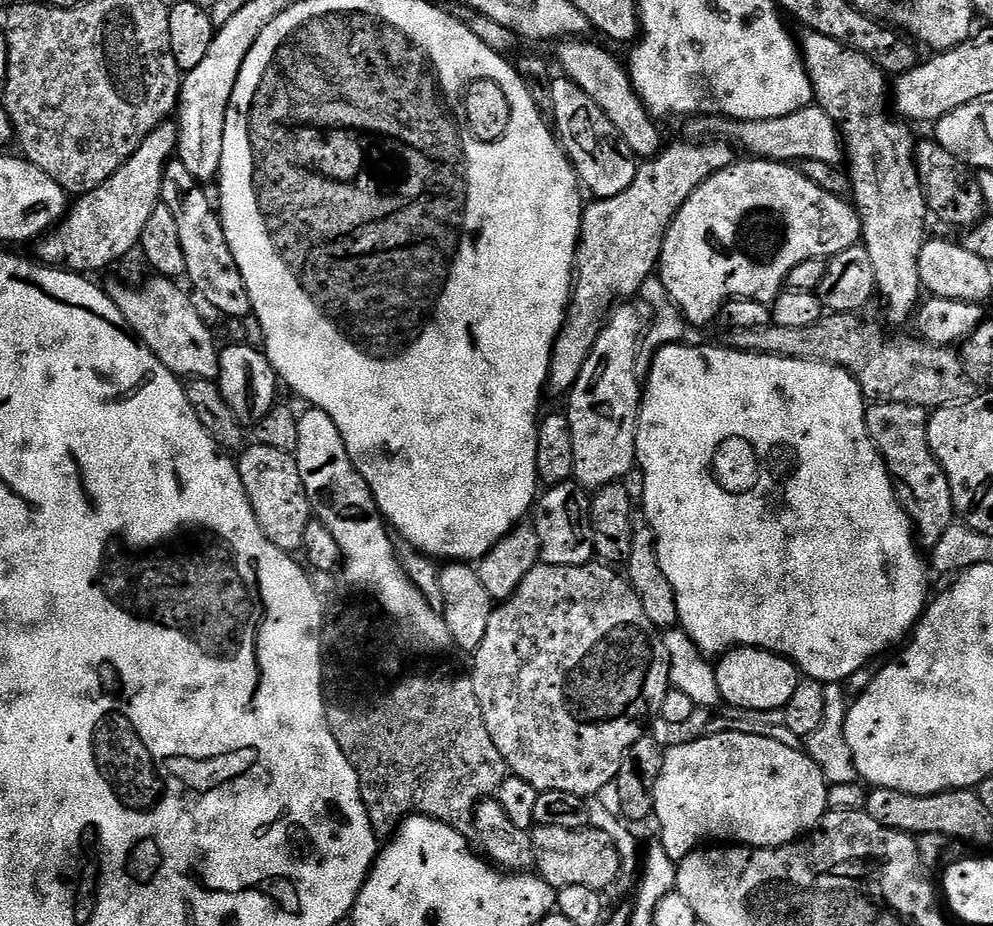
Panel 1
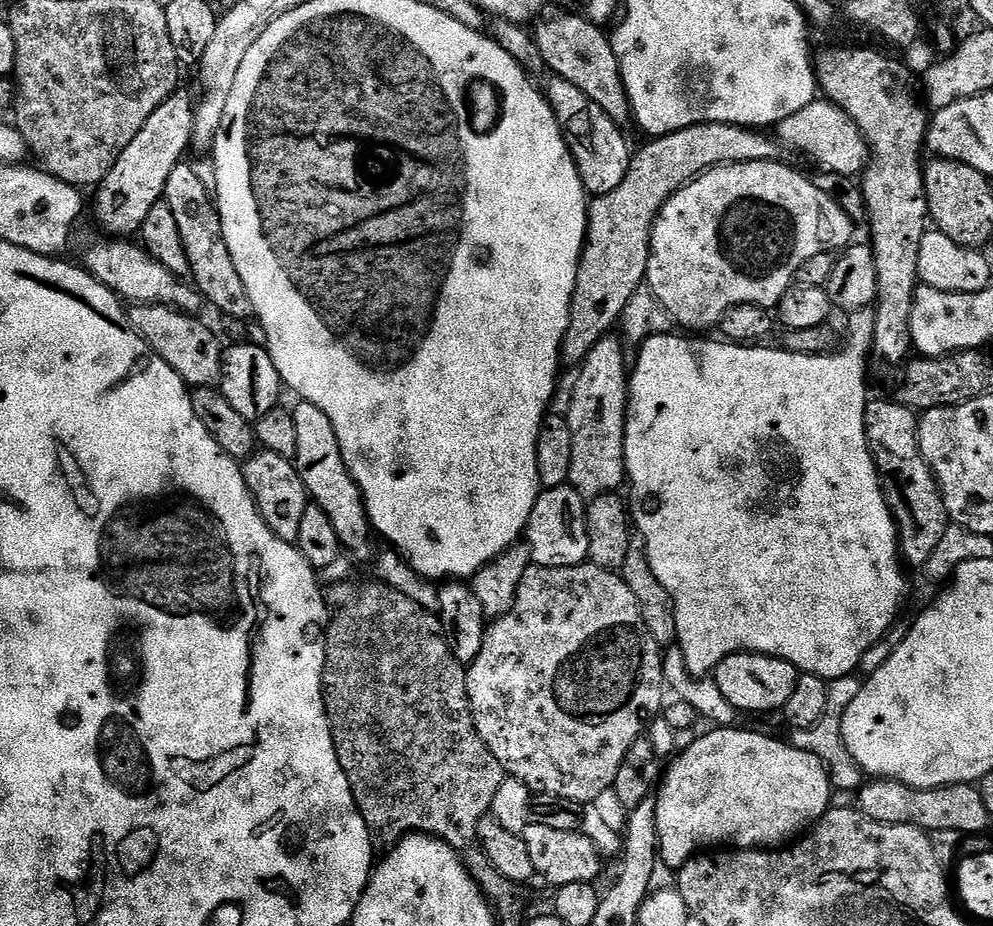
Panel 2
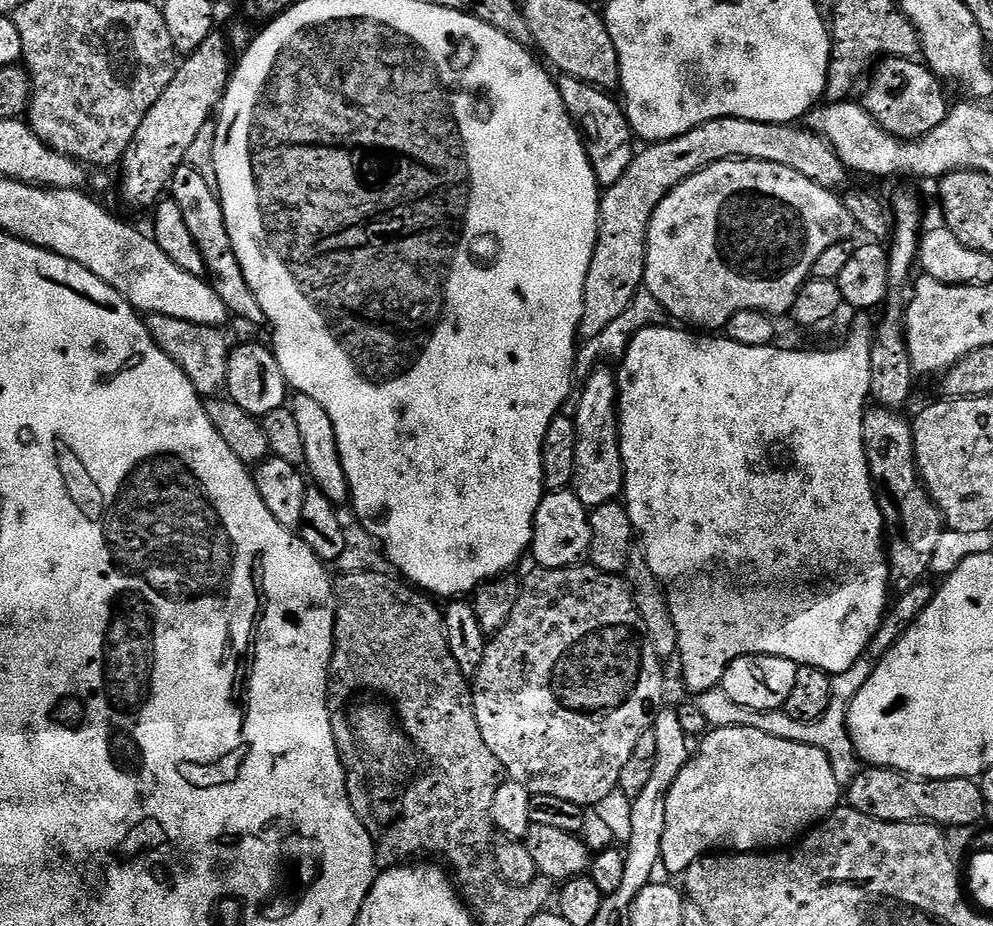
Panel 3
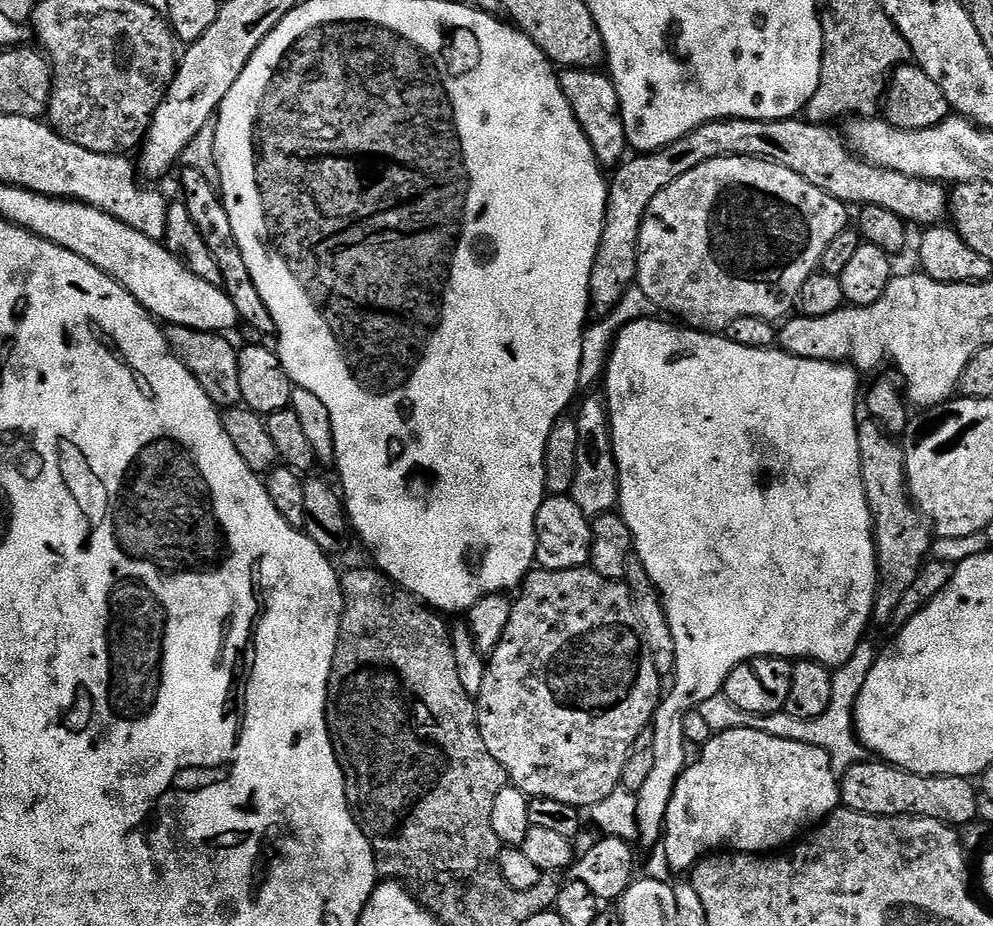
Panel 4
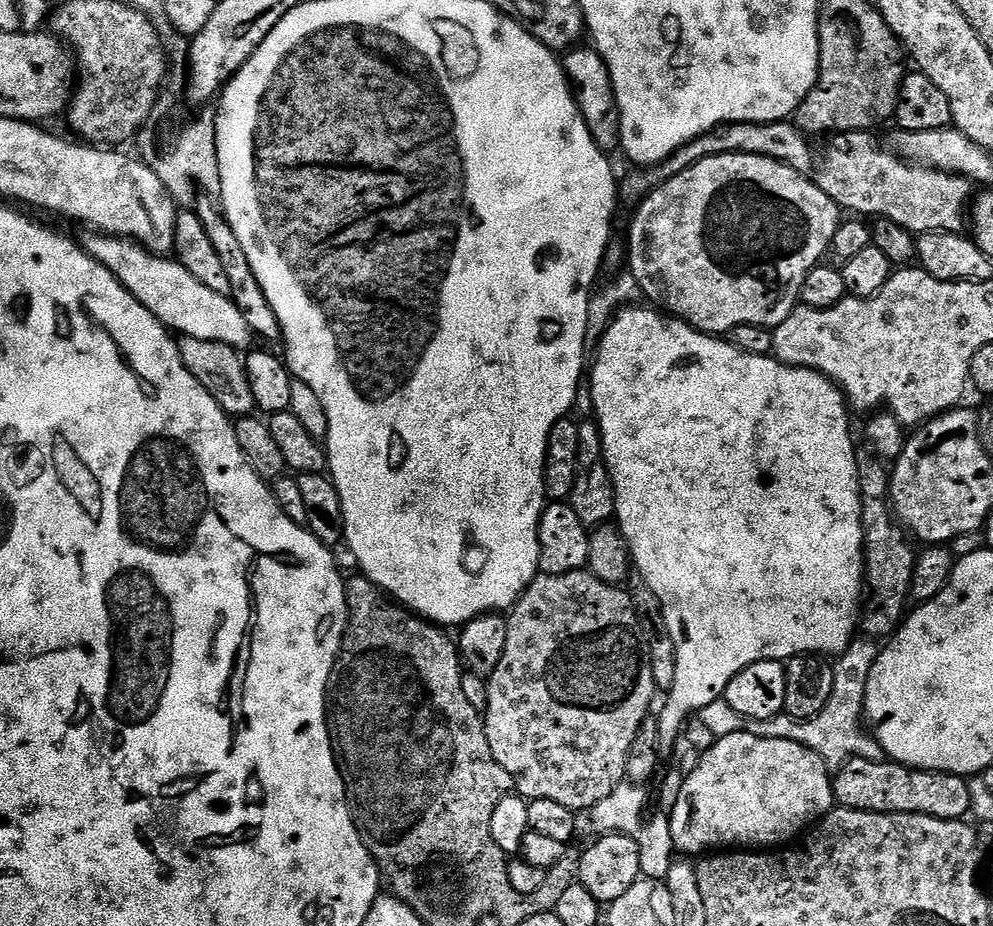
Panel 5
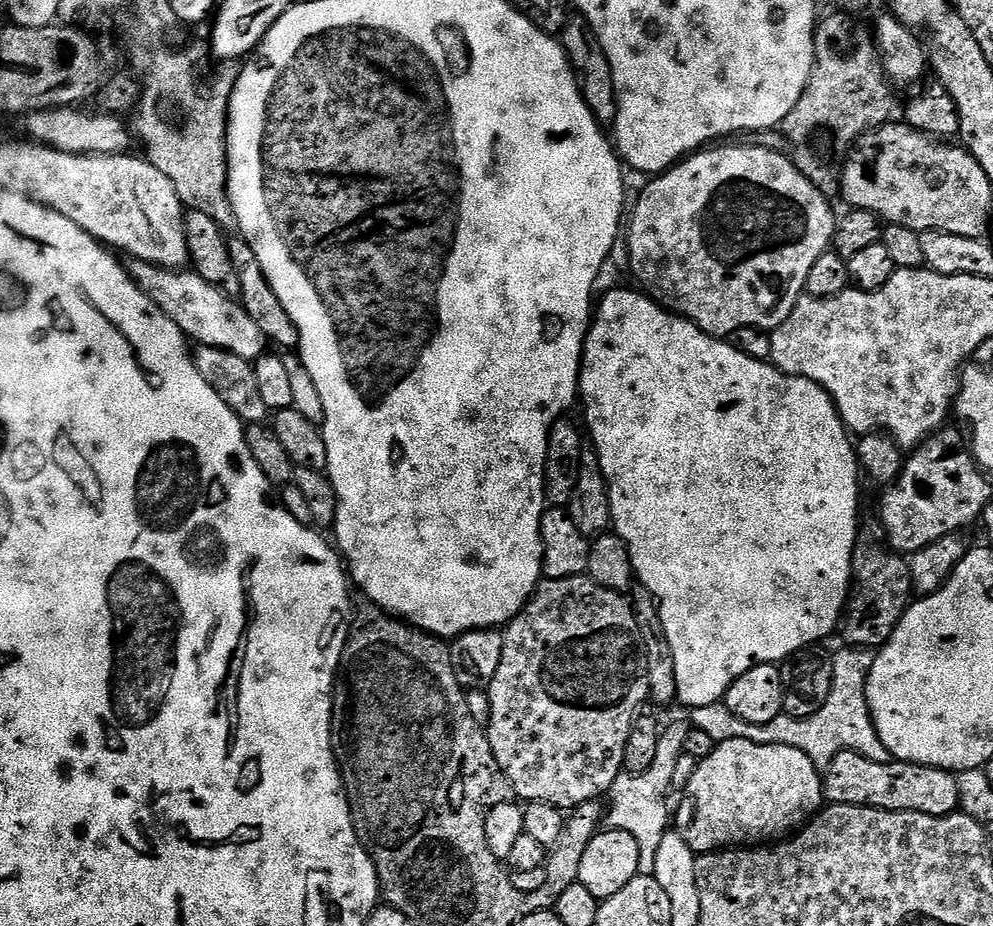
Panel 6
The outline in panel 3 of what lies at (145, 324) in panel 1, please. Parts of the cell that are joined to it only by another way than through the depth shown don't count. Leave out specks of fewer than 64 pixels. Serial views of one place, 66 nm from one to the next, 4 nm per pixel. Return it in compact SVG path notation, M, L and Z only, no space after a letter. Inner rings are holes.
M148 316L146 320L154 342L190 378L194 390L202 398L216 398L227 389L228 354L230 343L220 333L219 327L211 324L195 324L182 318Z

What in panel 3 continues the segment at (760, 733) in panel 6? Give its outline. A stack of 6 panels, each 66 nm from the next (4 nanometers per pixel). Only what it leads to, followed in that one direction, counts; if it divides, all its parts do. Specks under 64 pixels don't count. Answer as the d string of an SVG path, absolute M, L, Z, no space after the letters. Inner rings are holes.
M862 658L850 666L850 670L842 670L842 674L832 676L832 693L830 706L826 706L826 714L814 722L794 722L783 710L778 712L763 712L749 710L746 706L738 706L738 702L730 702L723 688L717 686L708 692L701 692L695 697L698 710L706 718L709 729L714 728L749 728L762 730L762 734L770 734L774 738L786 738L786 742L798 742L806 746L814 746L822 750L830 758L830 766L834 766L834 778L838 778L841 786L846 786L858 778L862 770L862 761L856 752L854 742L848 733L848 708L854 702L858 690L866 686L866 678L870 678L874 664L871 659Z

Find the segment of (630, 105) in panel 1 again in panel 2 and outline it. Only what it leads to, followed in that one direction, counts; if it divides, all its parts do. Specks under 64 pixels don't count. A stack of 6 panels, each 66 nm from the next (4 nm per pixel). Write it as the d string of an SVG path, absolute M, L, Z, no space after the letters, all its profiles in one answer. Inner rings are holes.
M560 15L564 16L541 19L534 28L538 50L542 50L547 71L552 76L562 77L566 82L574 82L582 94L588 95L593 102L598 102L598 106L602 106L602 110L606 110L611 120L621 126L627 125L626 122L632 120L632 107L609 33L601 25L591 24L585 16Z

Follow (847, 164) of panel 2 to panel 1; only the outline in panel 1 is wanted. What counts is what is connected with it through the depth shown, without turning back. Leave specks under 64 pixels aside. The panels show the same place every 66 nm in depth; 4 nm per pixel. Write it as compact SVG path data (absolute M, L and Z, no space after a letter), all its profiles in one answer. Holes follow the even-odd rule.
M809 106L794 110L782 118L765 120L729 120L713 119L711 135L716 138L727 138L734 142L737 149L745 148L747 155L761 160L777 162L799 162L813 159L839 165L842 160L842 141L835 123L821 108Z

